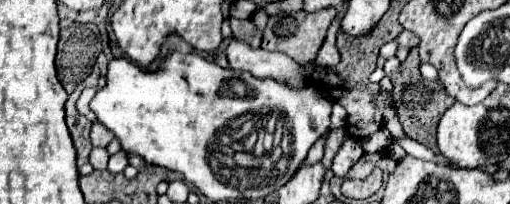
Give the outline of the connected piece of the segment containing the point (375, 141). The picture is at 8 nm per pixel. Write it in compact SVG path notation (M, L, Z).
M383 127L383 129L379 129L377 133L373 133L371 137L363 139L363 141L361 141L361 147L363 147L363 151L367 151L367 153L385 153L385 151L391 147L391 143L393 143L393 137L391 137L389 129Z

